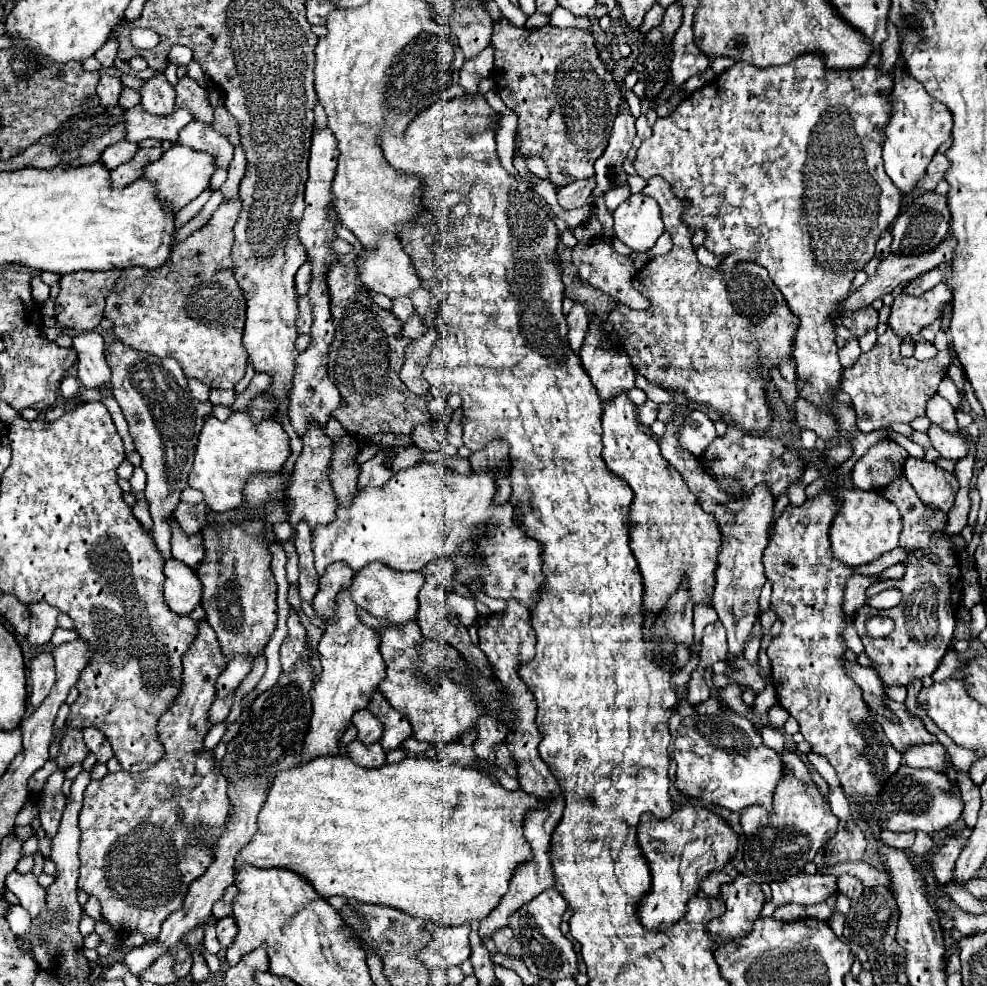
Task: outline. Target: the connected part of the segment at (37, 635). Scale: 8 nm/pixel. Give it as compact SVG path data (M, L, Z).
M40 601L40 603L32 603L28 605L30 609L30 631L26 635L26 639L32 645L46 645L54 633L56 625L56 617L58 617L58 609Z

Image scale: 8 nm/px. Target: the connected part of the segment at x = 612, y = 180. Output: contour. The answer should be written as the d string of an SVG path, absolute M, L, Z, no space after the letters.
M620 107L618 117L614 121L612 127L612 135L608 141L608 147L604 149L602 157L594 163L596 169L596 189L594 189L594 197L598 193L606 193L608 189L612 189L614 185L622 185L628 175L622 169L622 161L626 159L630 147L632 147L632 139L636 137L636 127L634 127L634 117L630 113L630 109Z

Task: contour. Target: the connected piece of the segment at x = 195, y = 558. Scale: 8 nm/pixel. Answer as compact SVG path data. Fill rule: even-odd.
M168 517L168 523L172 527L172 557L176 557L178 561L184 561L188 567L196 569L204 559L202 535L200 533L186 535L172 517Z

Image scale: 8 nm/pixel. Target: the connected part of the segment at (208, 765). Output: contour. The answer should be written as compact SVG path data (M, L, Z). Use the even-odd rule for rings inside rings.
M198 621L198 633L190 649L182 657L184 675L180 693L158 723L160 743L166 755L142 773L108 773L100 781L92 781L84 793L84 805L80 811L80 877L78 889L94 895L102 905L102 917L118 933L140 931L146 943L154 943L160 935L164 919L184 905L184 895L188 885L202 877L210 863L214 861L212 849L198 843L194 835L196 825L222 827L230 813L230 801L226 795L226 781L220 773L220 765L214 761L212 753L204 753L202 741L210 731L208 709L216 699L216 679L224 671L226 657L220 651L216 633L206 621Z

